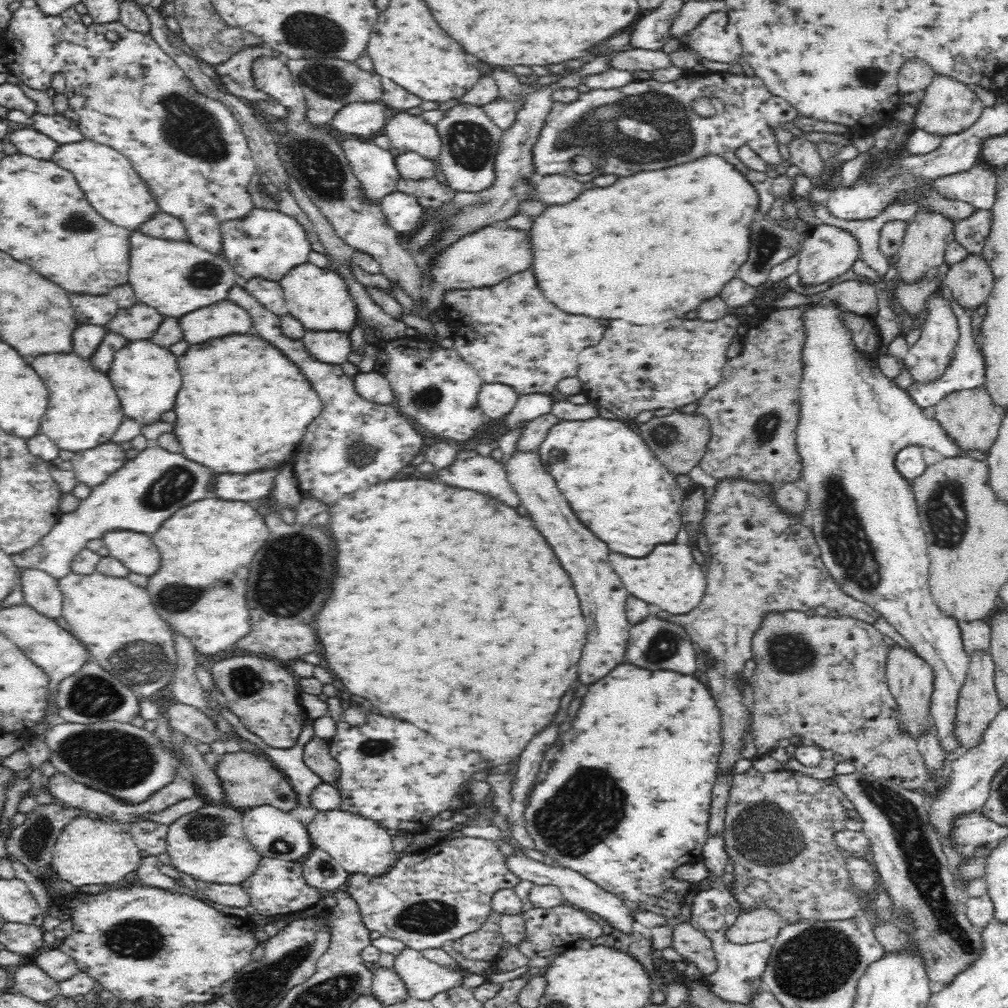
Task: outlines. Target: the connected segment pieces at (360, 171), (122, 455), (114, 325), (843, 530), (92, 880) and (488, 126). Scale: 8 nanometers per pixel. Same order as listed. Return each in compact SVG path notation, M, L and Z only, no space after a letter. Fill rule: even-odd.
M355 137L343 138L341 147L368 197L380 202L387 194L397 191L396 181L400 173L390 151Z
M106 442L94 449L75 453L70 464L79 483L94 488L120 470L127 461L126 452L120 446L120 443Z
M138 304L126 310L118 310L118 314L106 324L106 328L126 340L148 340L158 330L162 318L164 316L158 314L158 310L146 304Z
M826 302L826 304L808 304L809 308L805 312L805 327L808 330L809 338L806 338L805 346L805 370L802 374L801 384L801 406L800 406L800 420L797 427L797 450L801 455L801 474L804 476L804 482L808 485L808 508L806 514L808 514L808 526L812 528L816 540L818 540L818 546L820 546L820 556L822 556L822 562L826 566L830 576L833 578L834 584L848 596L851 596L854 600L858 600L871 606L874 610L878 611L886 622L890 622L890 626L895 628L907 642L910 642L912 650L916 652L922 660L926 661L926 664L930 666L934 673L934 693L932 696L932 702L930 704L930 714L934 721L934 731L937 738L940 740L940 745L944 747L946 752L952 752L958 748L957 742L951 733L953 729L953 718L956 710L956 701L960 694L961 686L964 684L967 670L970 662L970 655L963 651L961 630L959 629L959 623L948 618L946 615L940 612L938 605L933 599L930 587L929 587L929 557L928 551L926 551L926 537L921 527L921 520L919 519L919 512L917 509L917 502L915 495L912 491L912 486L908 481L904 481L900 477L900 473L895 467L896 454L906 448L906 446L924 446L928 447L938 453L941 453L946 458L958 457L960 451L958 447L954 445L954 442L947 437L946 433L942 431L942 427L935 418L926 418L922 412L922 408L918 408L908 396L908 393L896 385L894 379L886 377L879 369L876 361L870 361L864 357L857 350L853 349L850 345L849 333L843 328L843 325L837 317L838 304L835 302Z
M79 815L72 817L62 829L52 848L52 854L52 866L58 878L78 888L90 884L120 882L128 872L134 872L138 868L144 857L126 829L116 832L111 824Z
M461 102L444 112L435 129L441 138L438 168L447 184L454 190L475 192L494 182L494 161L502 136L502 129L490 119L482 107Z

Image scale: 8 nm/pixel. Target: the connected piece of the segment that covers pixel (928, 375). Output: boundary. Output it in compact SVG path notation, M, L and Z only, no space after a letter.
M939 287L926 297L921 335L916 343L910 346L903 341L901 335L898 335L886 348L888 355L904 362L912 378L918 382L934 380L946 370L946 367L950 364L950 354L952 354L952 350L954 350L954 346L959 339L958 324L954 310L952 310L952 304L940 292Z

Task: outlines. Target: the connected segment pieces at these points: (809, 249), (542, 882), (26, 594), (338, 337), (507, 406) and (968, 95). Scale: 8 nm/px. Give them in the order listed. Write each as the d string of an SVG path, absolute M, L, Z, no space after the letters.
M815 224L807 229L806 238L800 248L797 270L802 286L822 286L827 280L834 280L846 273L860 258L858 241L849 233L833 226Z
M514 854L503 855L503 863L505 868L508 869L510 874L513 874L517 880L526 880L526 882L532 882L532 884L538 886L555 886L560 889L564 899L568 899L568 901L572 903L573 907L599 915L606 920L610 926L624 934L629 935L633 933L634 913L626 909L622 898L600 888L595 882L592 882L579 872L566 867L557 866L555 863L536 861L519 854L515 856Z
M22 567L19 570L23 604L50 620L58 620L63 601L59 580L35 568Z
M305 332L302 342L310 358L327 365L340 365L346 362L352 352L350 336L342 332Z
M484 383L478 393L477 403L487 420L500 419L514 408L518 397L510 386Z
M936 75L932 83L921 93L913 125L914 128L924 129L933 135L956 134L970 128L980 118L984 109L984 104L968 86L952 78Z

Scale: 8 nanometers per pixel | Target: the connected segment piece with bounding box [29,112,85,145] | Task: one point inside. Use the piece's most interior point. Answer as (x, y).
(63, 130)

